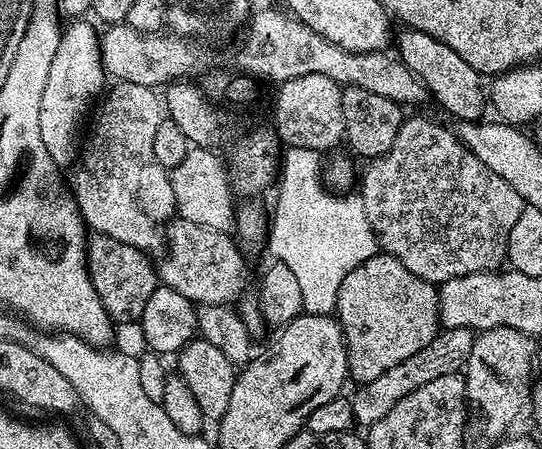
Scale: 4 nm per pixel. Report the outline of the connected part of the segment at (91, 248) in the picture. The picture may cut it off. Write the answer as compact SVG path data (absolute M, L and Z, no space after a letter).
M92 233L88 238L88 274L90 283L94 283L94 291L98 291L98 299L102 299L102 307L112 317L113 322L139 322L146 311L146 303L150 295L154 295L158 284L158 269L147 252L138 247L130 247L130 243L122 243L122 239L114 239L105 233Z

